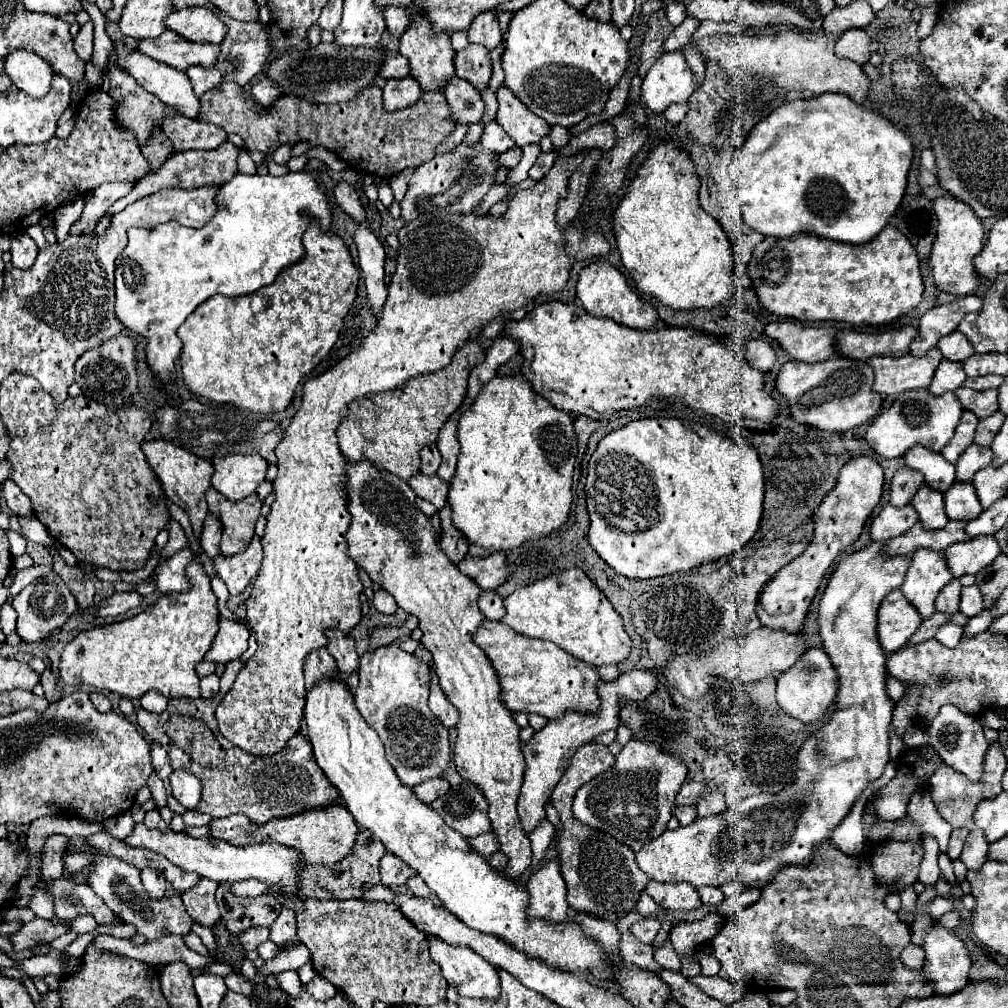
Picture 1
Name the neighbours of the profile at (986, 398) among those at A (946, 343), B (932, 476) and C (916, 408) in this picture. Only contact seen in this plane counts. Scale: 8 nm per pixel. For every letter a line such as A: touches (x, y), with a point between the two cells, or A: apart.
A: apart
B: apart
C: touches (958, 400)

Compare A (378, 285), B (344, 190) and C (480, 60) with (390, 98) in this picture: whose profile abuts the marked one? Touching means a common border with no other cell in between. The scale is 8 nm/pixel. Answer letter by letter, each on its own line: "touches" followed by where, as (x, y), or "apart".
A: apart
B: apart
C: apart

